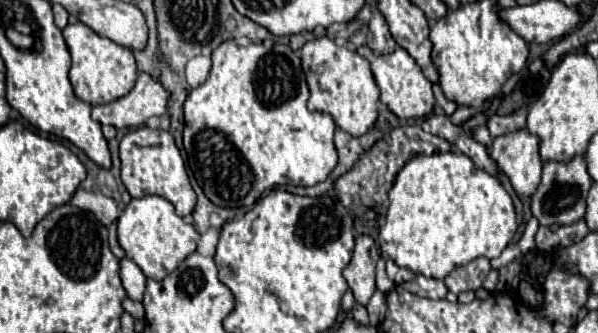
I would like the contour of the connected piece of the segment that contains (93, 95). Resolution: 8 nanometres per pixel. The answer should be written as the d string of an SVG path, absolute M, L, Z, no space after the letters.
M68 24L64 30L64 40L72 56L72 68L70 68L70 82L74 86L74 94L88 102L90 106L108 104L122 96L126 96L132 86L136 84L136 62L130 48L118 46L108 38L98 36L84 24Z

